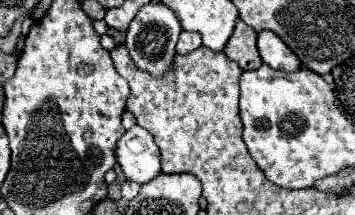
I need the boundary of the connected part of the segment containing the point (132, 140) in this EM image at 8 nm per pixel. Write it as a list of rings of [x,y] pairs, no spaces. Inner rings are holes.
[[[129,128],[117,144],[117,162],[121,164],[127,180],[147,184],[161,174],[161,154],[153,136],[141,128]]]

